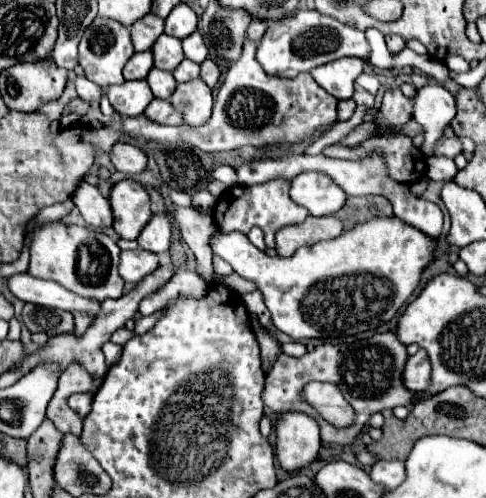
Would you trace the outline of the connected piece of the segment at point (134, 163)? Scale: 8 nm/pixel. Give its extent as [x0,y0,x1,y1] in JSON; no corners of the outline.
[110,142,146,174]

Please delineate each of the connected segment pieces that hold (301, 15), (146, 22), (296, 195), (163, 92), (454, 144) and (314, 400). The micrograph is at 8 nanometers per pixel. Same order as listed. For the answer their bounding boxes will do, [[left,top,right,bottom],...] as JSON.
[[256,10,370,78],[130,14,164,52],[290,172,346,216],[146,68,176,100],[434,136,462,158],[304,382,354,426]]

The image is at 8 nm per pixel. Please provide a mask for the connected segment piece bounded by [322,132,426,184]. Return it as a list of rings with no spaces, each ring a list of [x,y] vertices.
[[[376,132],[372,138],[360,142],[358,146],[344,146],[344,144],[332,144],[322,150],[322,154],[330,158],[344,158],[344,160],[354,160],[354,158],[364,158],[370,150],[382,148],[386,162],[388,162],[388,172],[394,180],[412,184],[424,178],[426,174],[426,158],[412,144],[410,136],[396,134],[396,132]]]

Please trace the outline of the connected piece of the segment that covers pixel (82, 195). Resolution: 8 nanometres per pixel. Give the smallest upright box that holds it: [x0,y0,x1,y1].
[72,182,114,228]

